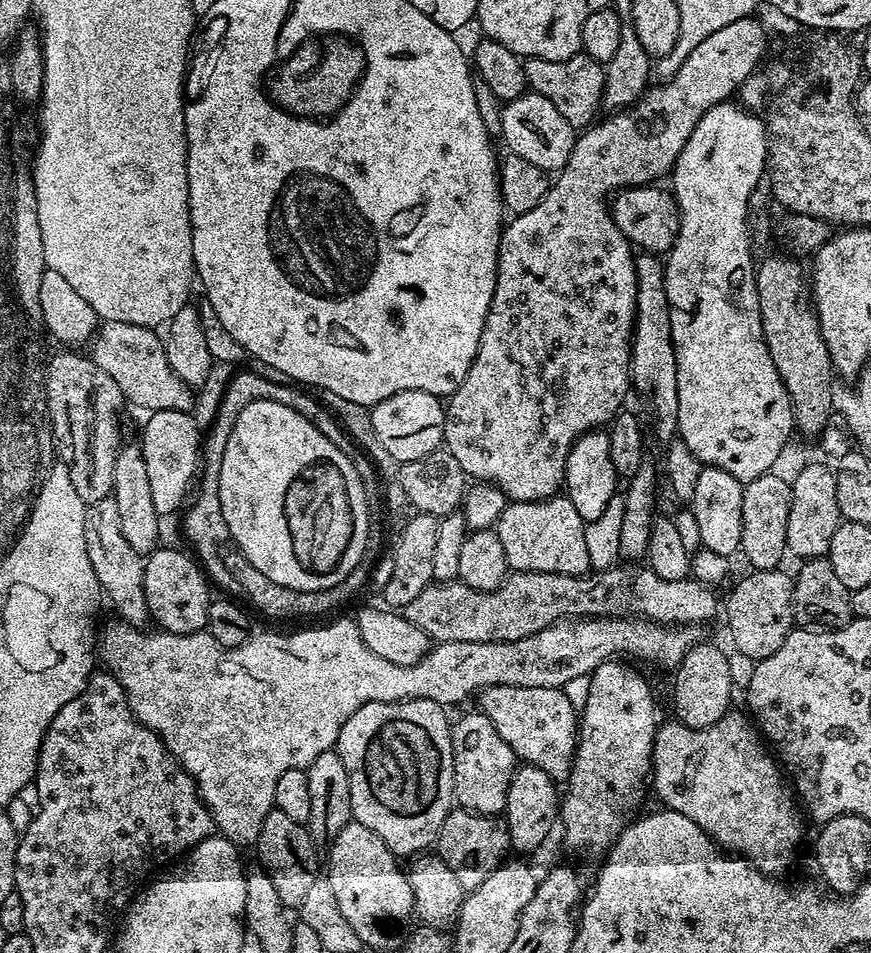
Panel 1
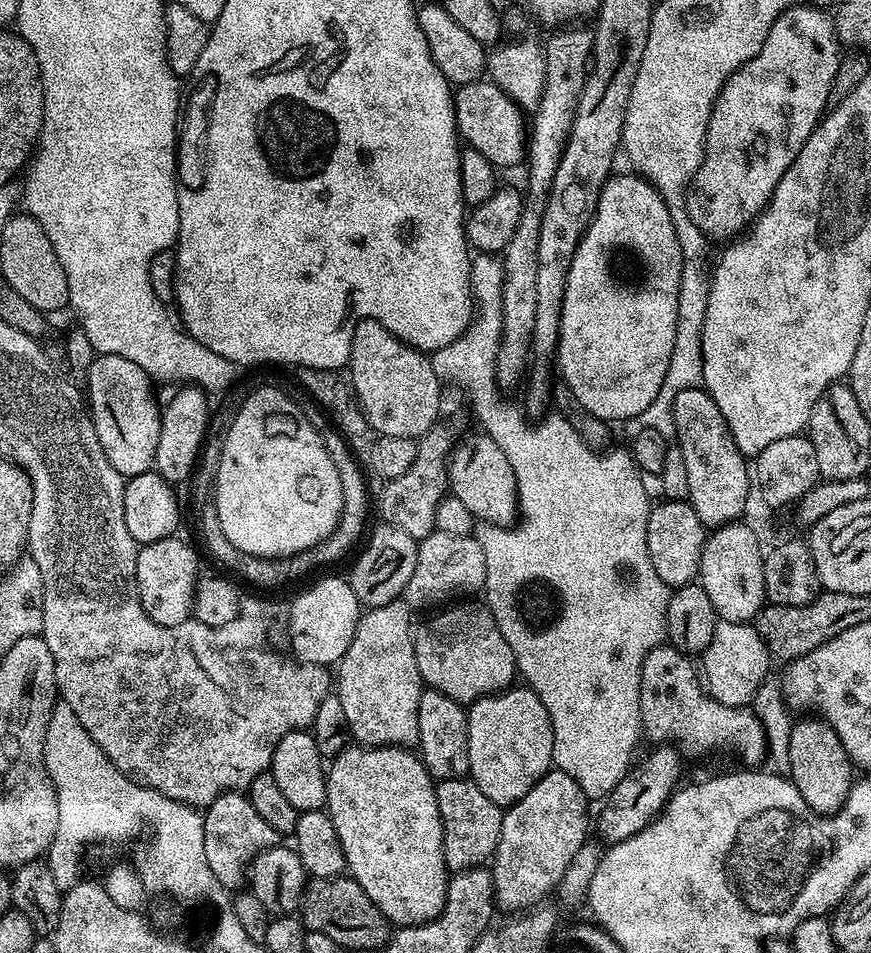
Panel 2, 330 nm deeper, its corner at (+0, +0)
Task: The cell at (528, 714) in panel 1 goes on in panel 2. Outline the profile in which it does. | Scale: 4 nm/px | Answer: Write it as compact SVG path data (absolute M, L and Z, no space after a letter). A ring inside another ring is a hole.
M456 606L445 607L440 610L445 612L438 613L429 624L415 629L416 661L421 681L427 687L438 690L465 706L473 704L481 696L494 696L497 692L503 692L505 688L513 687L515 680L512 679L517 679L518 676L516 655L512 653L506 638L500 633L492 613L484 606L480 608L452 607Z

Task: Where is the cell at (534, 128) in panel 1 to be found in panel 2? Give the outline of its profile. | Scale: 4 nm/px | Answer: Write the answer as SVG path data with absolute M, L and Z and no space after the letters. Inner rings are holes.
M487 79L461 84L454 92L456 131L465 145L478 150L497 169L512 168L526 156L526 120L505 92Z

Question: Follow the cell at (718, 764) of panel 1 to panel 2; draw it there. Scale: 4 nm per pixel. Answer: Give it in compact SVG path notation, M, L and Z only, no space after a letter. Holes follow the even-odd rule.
M671 646L648 652L640 671L640 727L643 735L656 740L652 742L660 746L671 742L692 756L729 748L748 763L745 765L759 765L756 763L765 759L768 742L756 713L748 706L731 708L713 700L702 687L697 665L695 668L688 660L691 659L685 653Z

